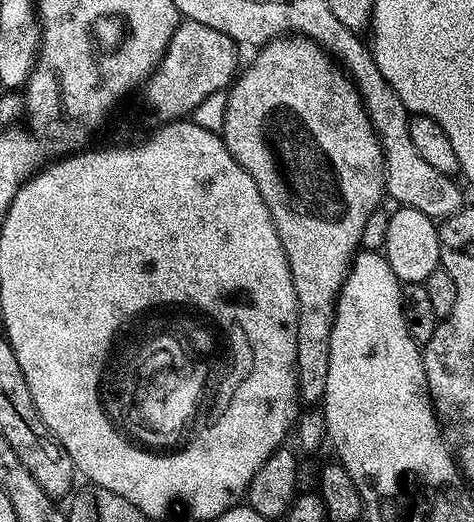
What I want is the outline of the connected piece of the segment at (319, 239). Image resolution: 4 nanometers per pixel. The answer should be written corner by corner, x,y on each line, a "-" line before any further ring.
282,37
264,44
265,48
253,59
253,64
242,70
236,76
235,82
228,88
229,108
227,121
220,131
225,140
231,157
235,157
242,169
255,181
263,201
273,218
279,241
285,250
289,262
289,272
293,275
293,288
297,294
297,340
295,341
295,369
297,370
297,398
302,404
317,403
324,400
327,393
327,368
331,366
331,329
333,328
333,308
337,304
337,295
345,284
349,269
353,265
353,257
361,247
363,225
367,225
370,217
382,206
381,198
386,198
385,190
385,158
377,140
375,129
365,112
365,105
361,102
361,95
348,74
326,52
303,37

